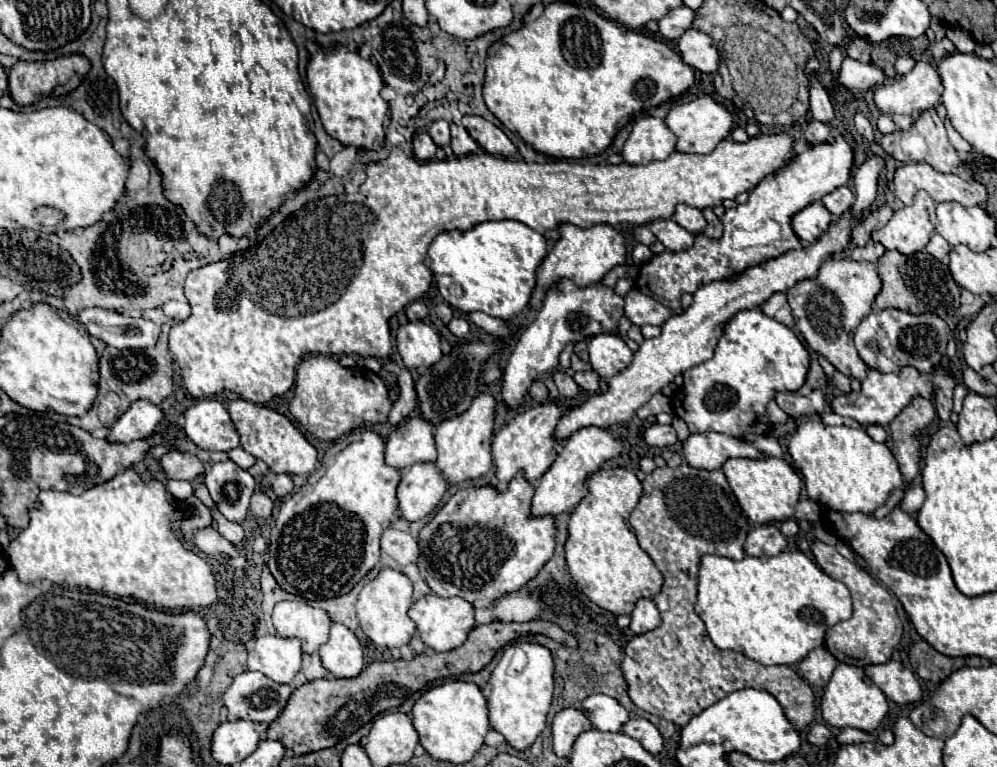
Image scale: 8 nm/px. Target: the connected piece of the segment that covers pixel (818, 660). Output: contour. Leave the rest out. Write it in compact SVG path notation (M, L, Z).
M814 649L808 653L806 659L800 661L800 671L804 675L804 679L816 687L826 687L834 669L840 665L840 661L826 649Z

